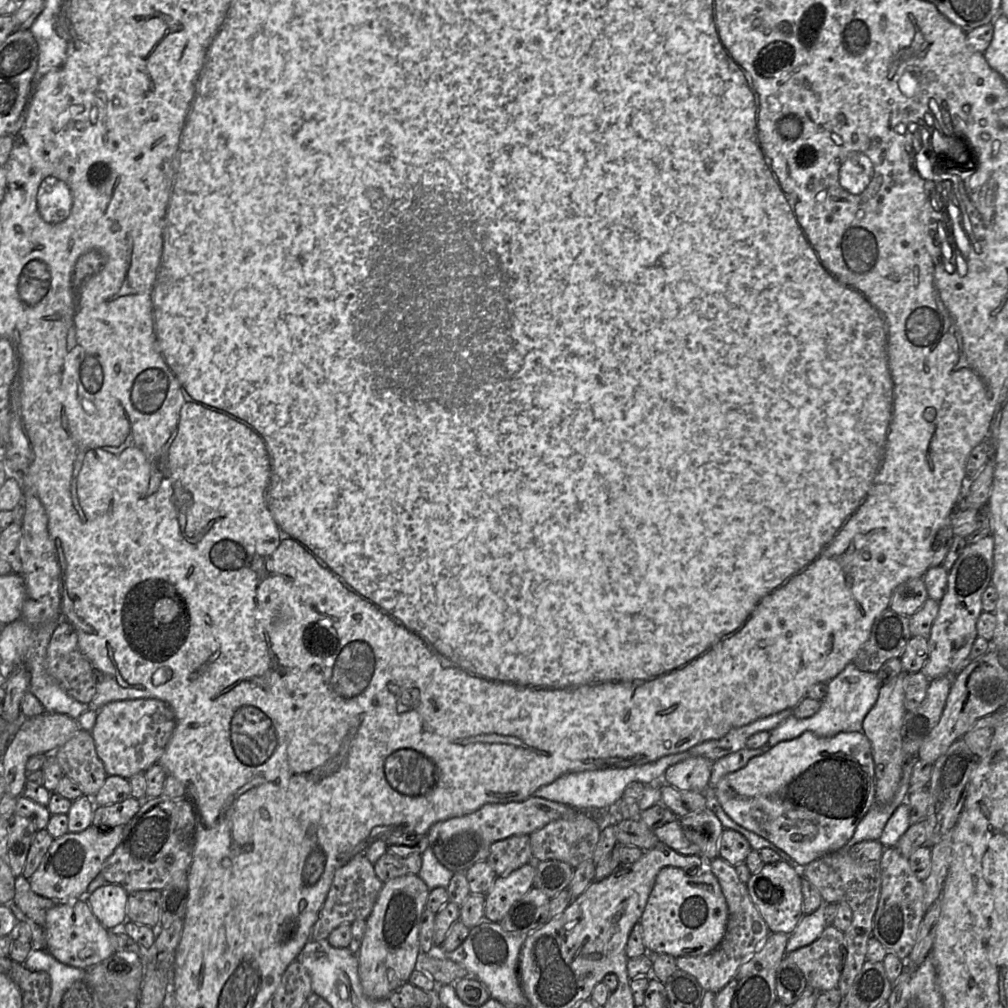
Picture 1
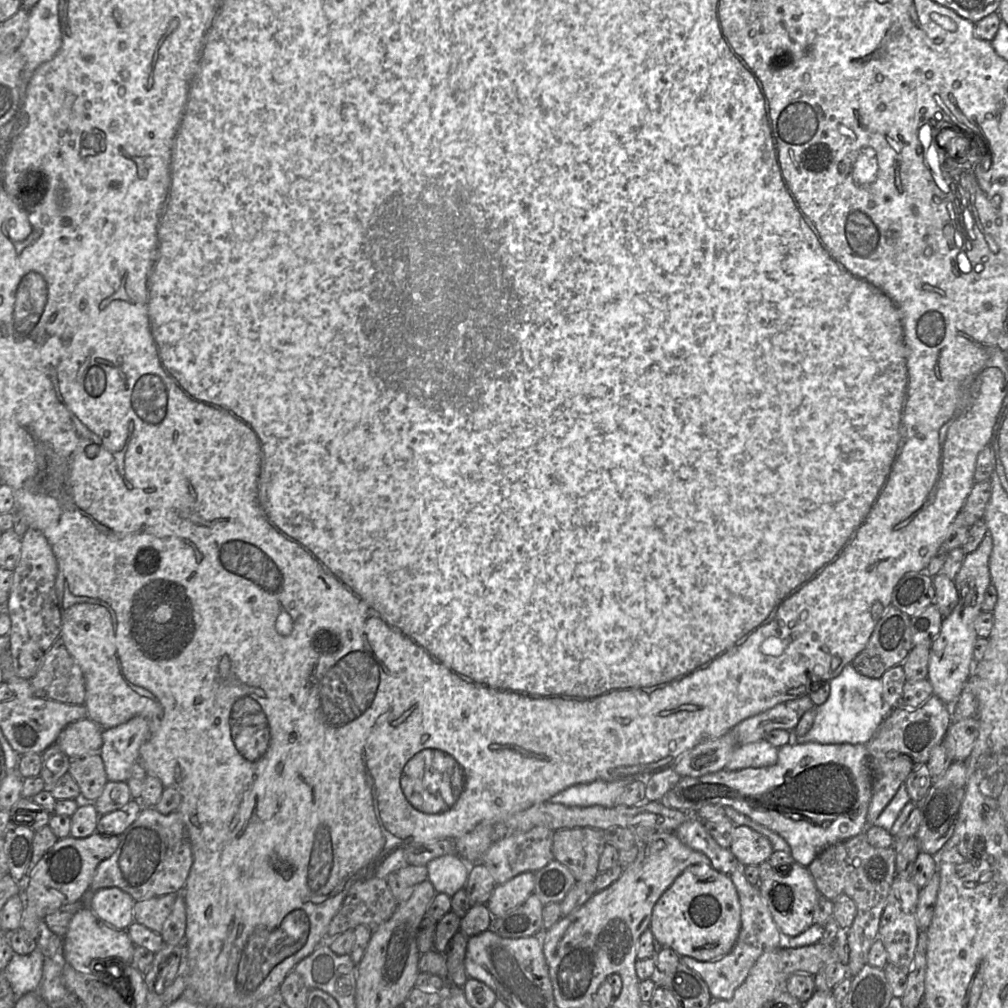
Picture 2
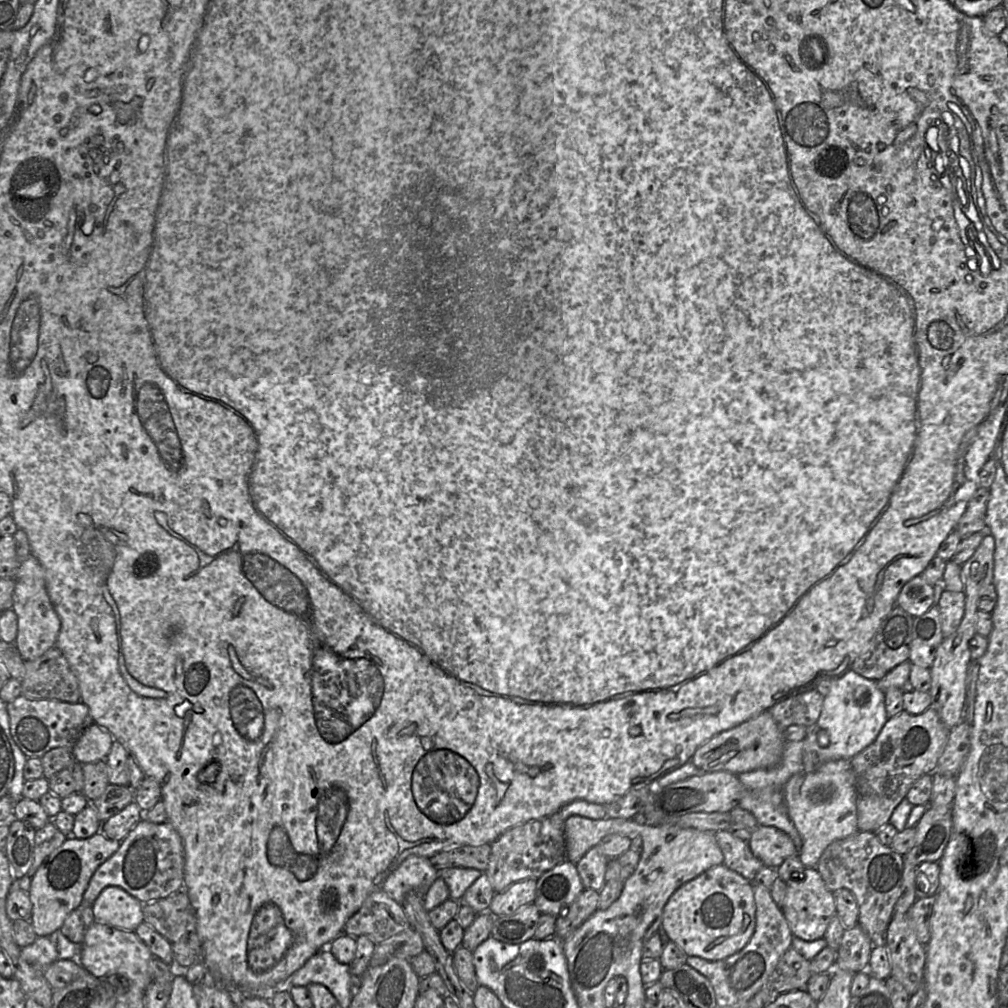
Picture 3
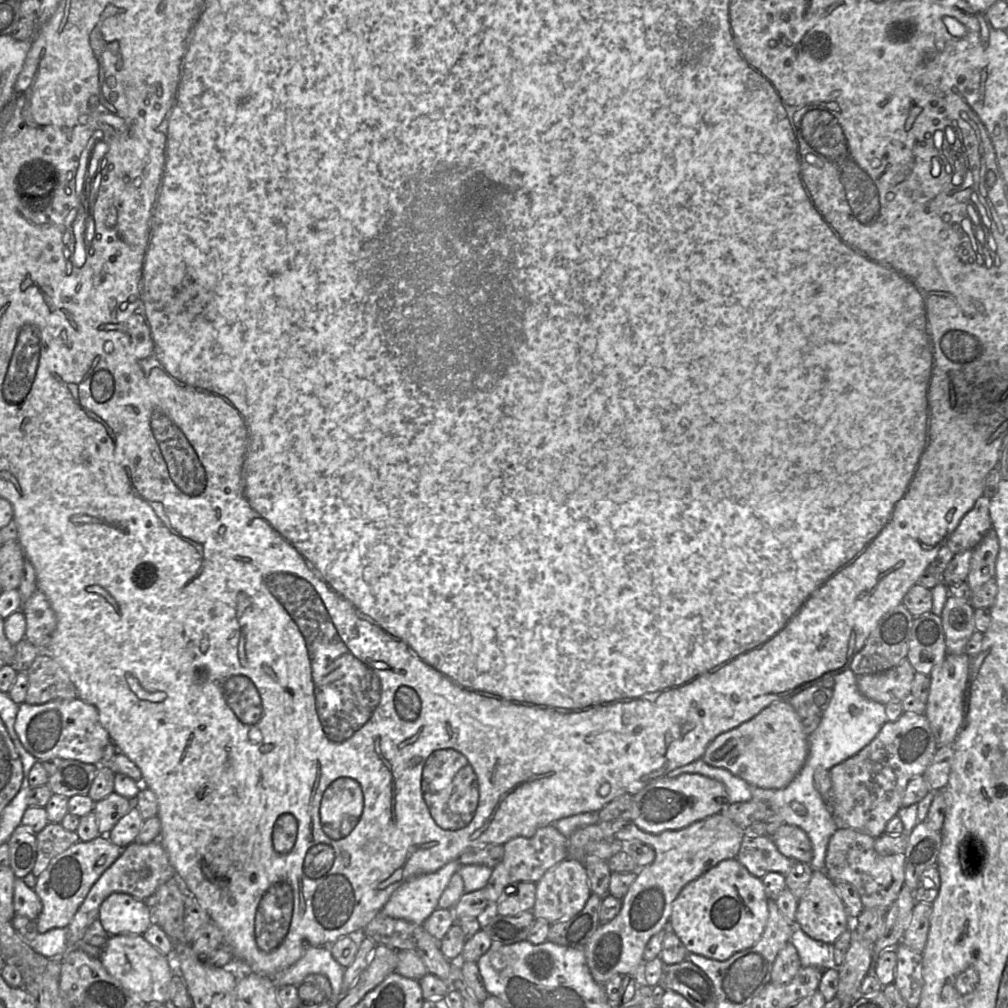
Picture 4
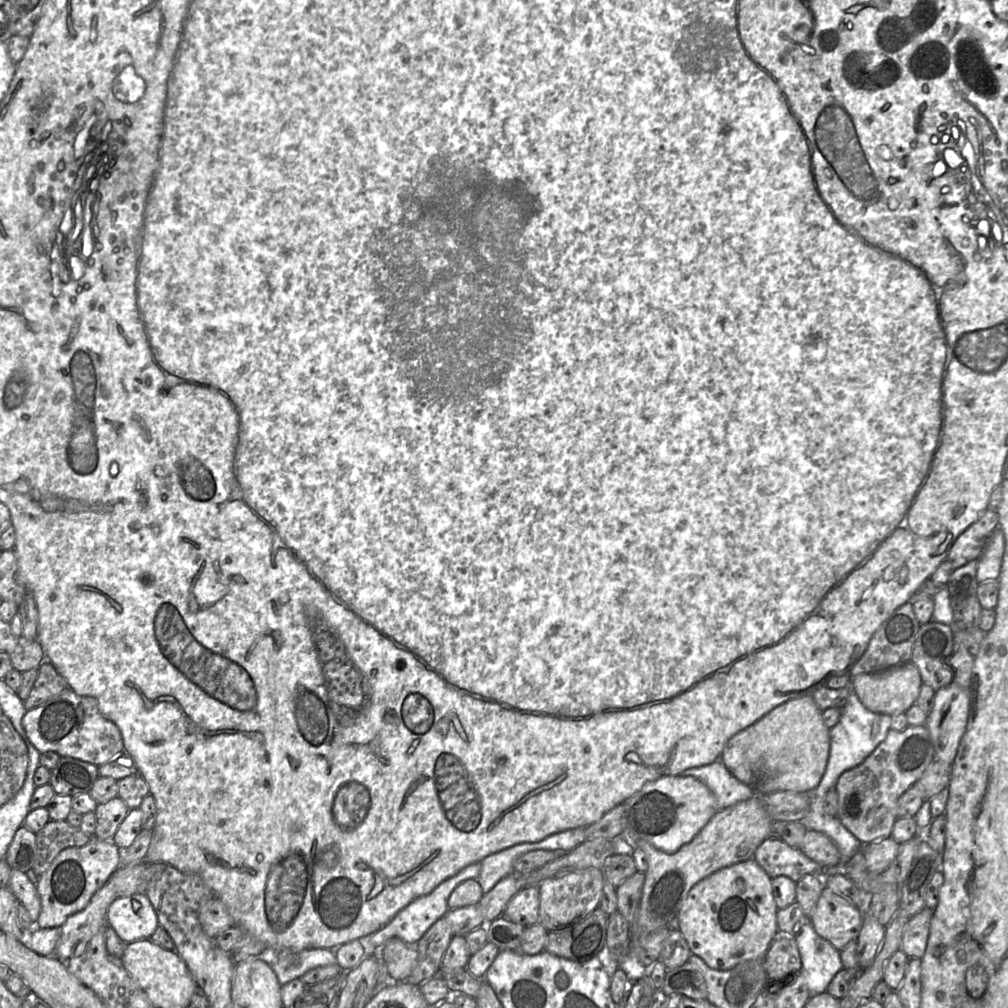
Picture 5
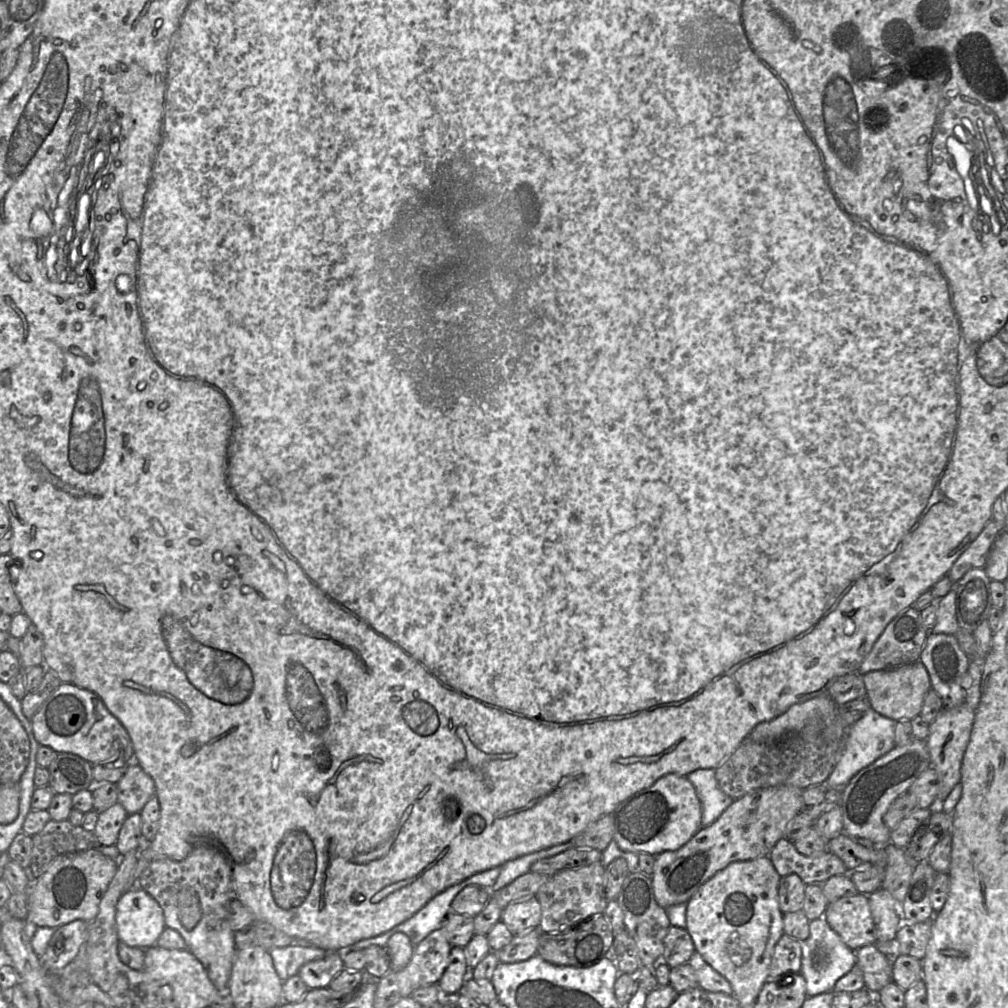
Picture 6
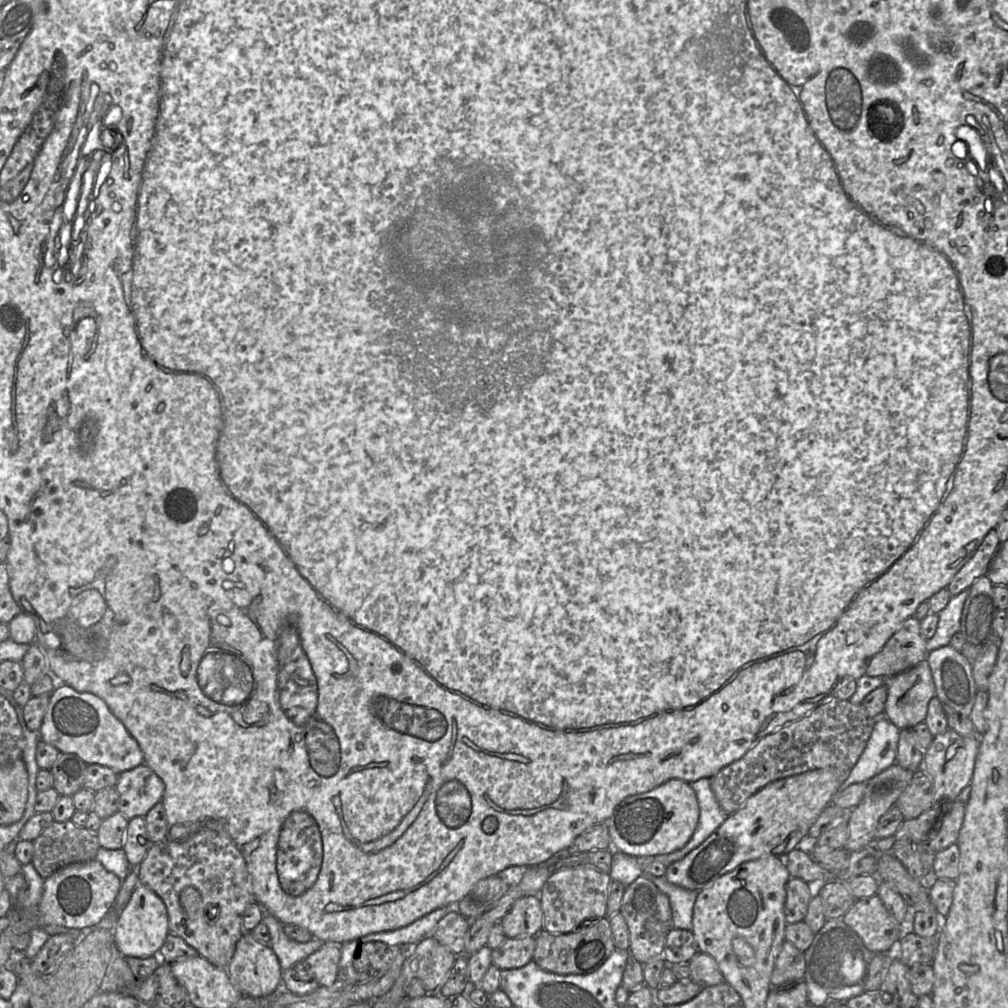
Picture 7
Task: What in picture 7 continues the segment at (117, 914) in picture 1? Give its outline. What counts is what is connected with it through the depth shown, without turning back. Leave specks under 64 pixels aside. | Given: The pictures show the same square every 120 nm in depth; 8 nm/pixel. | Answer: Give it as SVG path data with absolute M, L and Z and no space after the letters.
M139 883L116 922L114 930L116 948L124 957L158 956L168 934L168 914L164 902L150 888Z

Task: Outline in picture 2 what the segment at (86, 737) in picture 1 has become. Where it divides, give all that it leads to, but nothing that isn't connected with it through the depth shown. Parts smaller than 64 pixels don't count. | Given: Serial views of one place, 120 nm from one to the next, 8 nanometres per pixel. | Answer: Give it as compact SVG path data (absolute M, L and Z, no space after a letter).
M100 753L70 758L68 772L79 785L84 802L94 803L108 782Z

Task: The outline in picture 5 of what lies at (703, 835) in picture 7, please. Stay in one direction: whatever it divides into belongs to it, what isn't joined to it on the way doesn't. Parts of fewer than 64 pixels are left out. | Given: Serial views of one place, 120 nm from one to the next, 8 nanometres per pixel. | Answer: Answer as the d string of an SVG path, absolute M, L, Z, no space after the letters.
M720 761L686 769L679 775L693 776L702 781L715 795L718 810L725 809L740 801L756 796L756 791L753 787L739 781Z

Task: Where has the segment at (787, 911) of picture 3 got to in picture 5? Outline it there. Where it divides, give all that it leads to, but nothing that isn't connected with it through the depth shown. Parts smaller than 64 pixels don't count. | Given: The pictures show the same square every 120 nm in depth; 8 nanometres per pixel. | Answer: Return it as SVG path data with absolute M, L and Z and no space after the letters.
M824 887L807 921L819 936L841 951L851 940L856 940L863 918L850 900Z

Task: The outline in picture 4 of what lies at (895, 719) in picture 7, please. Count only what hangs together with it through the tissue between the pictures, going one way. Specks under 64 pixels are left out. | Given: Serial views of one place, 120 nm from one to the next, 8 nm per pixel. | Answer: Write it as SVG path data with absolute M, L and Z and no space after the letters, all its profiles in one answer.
M906 658L887 671L858 675L857 686L865 697L883 705L893 701L902 702L911 694L915 673L916 671Z

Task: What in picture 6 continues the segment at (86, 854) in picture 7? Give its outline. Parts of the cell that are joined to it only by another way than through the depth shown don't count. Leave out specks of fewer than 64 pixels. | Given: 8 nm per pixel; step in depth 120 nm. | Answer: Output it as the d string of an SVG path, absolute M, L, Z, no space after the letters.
M50 819L44 828L32 836L30 867L36 878L40 878L50 863L59 855L76 853L100 845L94 831L87 831L81 825L75 826L68 819Z

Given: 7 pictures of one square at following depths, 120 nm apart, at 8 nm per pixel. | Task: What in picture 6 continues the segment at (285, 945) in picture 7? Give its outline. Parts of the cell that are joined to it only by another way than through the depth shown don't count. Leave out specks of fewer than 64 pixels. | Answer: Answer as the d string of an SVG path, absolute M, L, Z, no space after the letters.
M295 942L292 945L274 948L269 951L275 970L284 982L293 975L298 974L300 968L314 960L322 959L327 951L304 942Z

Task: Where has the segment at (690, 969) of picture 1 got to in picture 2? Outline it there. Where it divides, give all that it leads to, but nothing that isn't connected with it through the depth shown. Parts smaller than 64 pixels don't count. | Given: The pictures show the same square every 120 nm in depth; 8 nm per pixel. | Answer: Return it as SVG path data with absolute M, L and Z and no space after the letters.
M739 864L729 874L741 905L741 928L732 950L724 957L715 961L698 961L689 956L680 956L680 963L697 972L706 982L711 997L714 1000L730 1000L735 990L745 981L750 969L763 953L784 947L784 936L774 922L758 887L751 885L747 881L743 873L744 866Z

